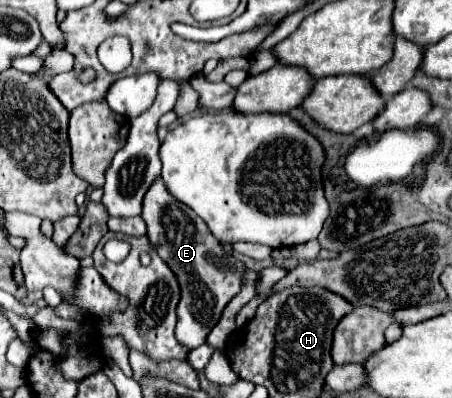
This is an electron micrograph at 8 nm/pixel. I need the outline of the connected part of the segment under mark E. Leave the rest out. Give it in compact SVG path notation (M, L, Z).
M156 179L148 189L142 207L142 219L148 227L148 239L160 259L172 269L180 283L180 303L176 309L176 339L190 351L206 341L210 329L218 323L222 309L228 301L240 293L244 271L248 267L234 255L228 255L222 243L212 235L208 225L184 203L176 201L164 187L162 179Z

